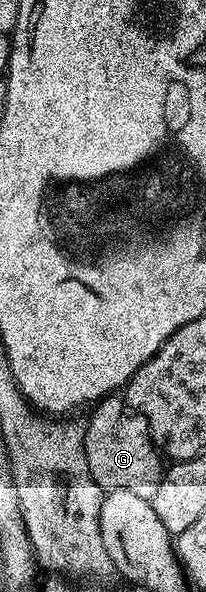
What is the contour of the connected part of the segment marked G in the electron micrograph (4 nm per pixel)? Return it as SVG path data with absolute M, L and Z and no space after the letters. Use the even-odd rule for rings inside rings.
M109 395L95 402L92 418L86 421L84 450L88 474L104 491L130 491L133 495L151 498L158 491L162 476L161 454L158 452L148 424L131 412L120 395Z

